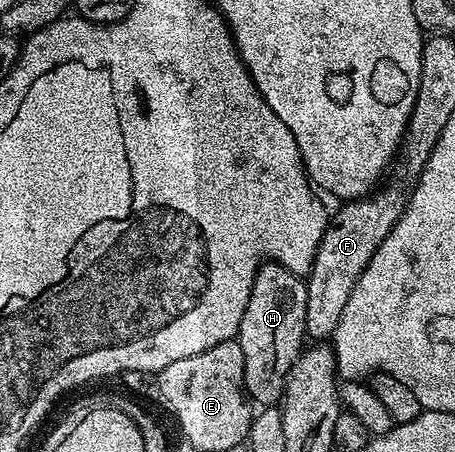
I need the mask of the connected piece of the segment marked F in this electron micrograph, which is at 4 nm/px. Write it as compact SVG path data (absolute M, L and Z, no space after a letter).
M398 186L375 189L364 198L345 203L343 210L333 211L327 221L326 230L318 245L314 263L305 279L307 288L307 335L314 340L326 340L340 324L341 313L348 303L352 288L356 287L361 273L368 268L369 261L380 244L393 230L393 226L406 211L407 191Z

